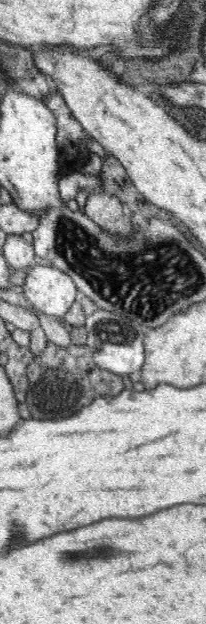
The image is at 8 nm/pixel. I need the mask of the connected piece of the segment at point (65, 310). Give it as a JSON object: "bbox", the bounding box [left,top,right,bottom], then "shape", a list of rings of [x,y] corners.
{"bbox":[25,265,83,321],"shape":[[[35,265],[35,269],[31,269],[27,277],[25,297],[29,299],[33,309],[41,311],[41,315],[65,321],[65,315],[69,315],[77,301],[81,301],[83,297],[67,273],[49,269],[49,265]]]}

